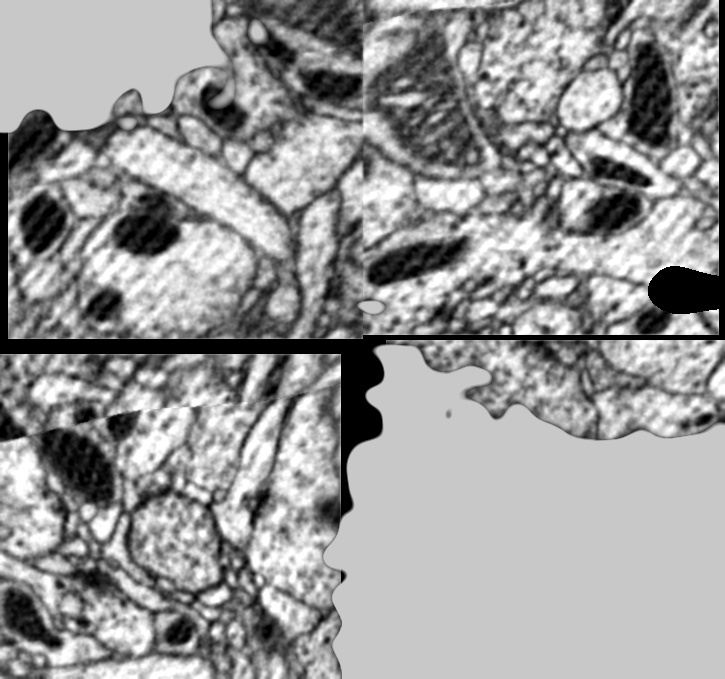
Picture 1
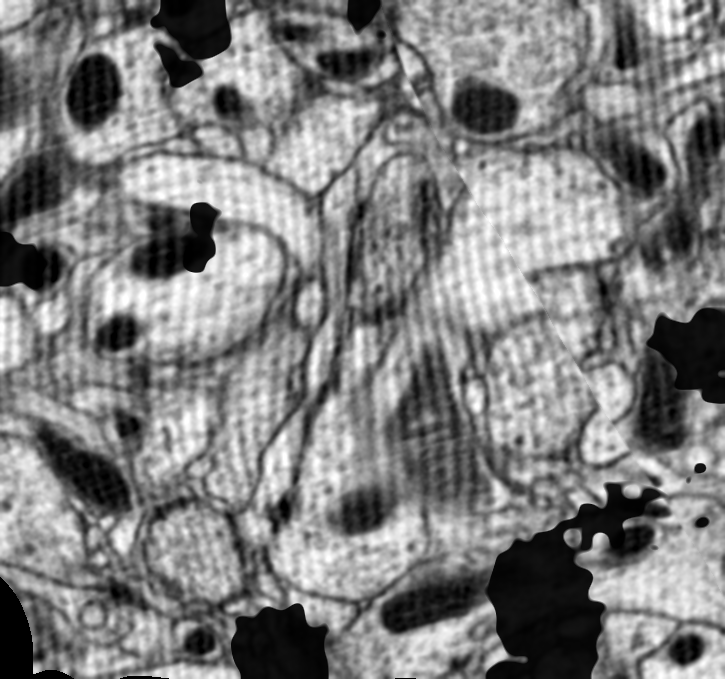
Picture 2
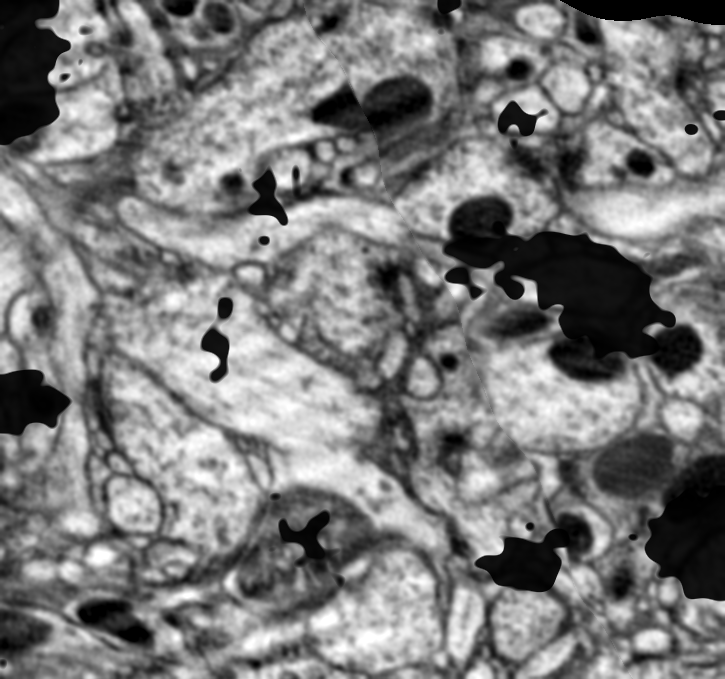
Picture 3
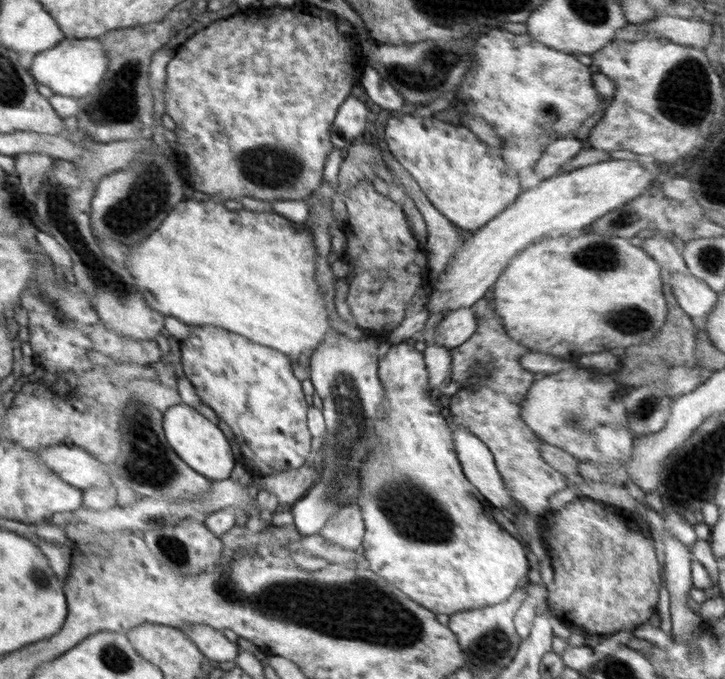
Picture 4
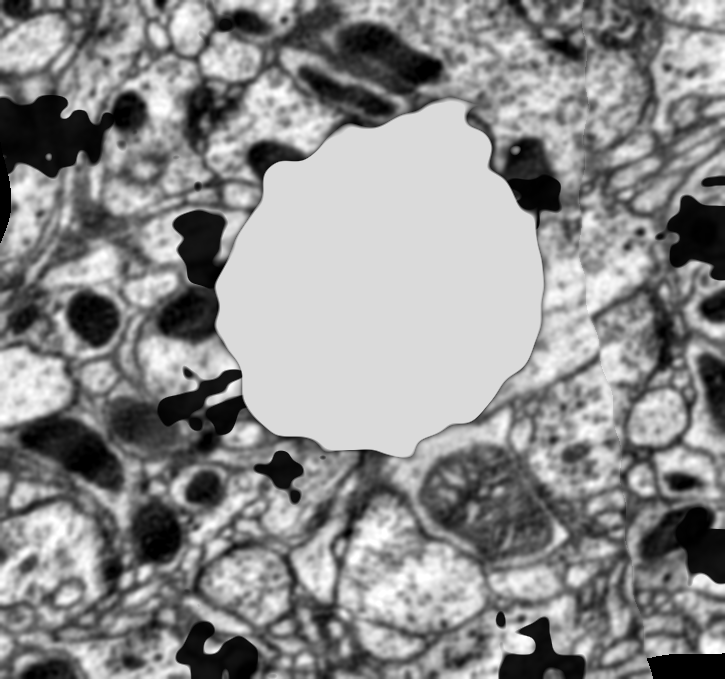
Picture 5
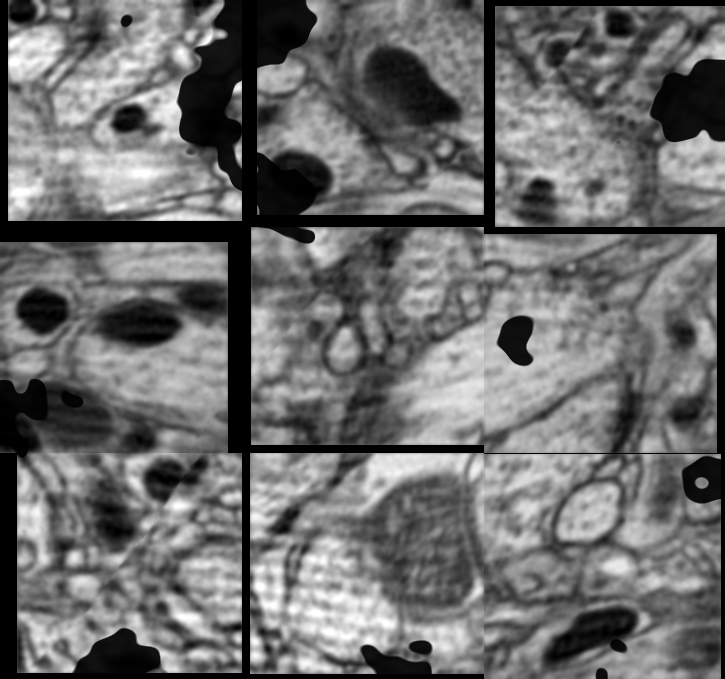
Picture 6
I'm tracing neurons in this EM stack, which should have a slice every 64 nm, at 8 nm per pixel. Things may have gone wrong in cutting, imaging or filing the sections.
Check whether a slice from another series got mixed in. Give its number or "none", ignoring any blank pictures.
none

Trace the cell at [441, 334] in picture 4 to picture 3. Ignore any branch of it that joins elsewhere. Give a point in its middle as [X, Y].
[421, 380]

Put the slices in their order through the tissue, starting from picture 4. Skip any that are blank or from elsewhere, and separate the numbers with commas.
4, 2, 1, 5, 6, 3

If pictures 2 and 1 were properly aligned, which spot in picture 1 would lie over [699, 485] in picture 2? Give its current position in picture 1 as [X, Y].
[692, 189]

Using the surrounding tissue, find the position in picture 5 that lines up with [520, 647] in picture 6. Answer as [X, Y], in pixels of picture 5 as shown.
[617, 582]

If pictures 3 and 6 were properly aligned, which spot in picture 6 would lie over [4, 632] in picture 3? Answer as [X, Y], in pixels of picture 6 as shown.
[710, 647]

